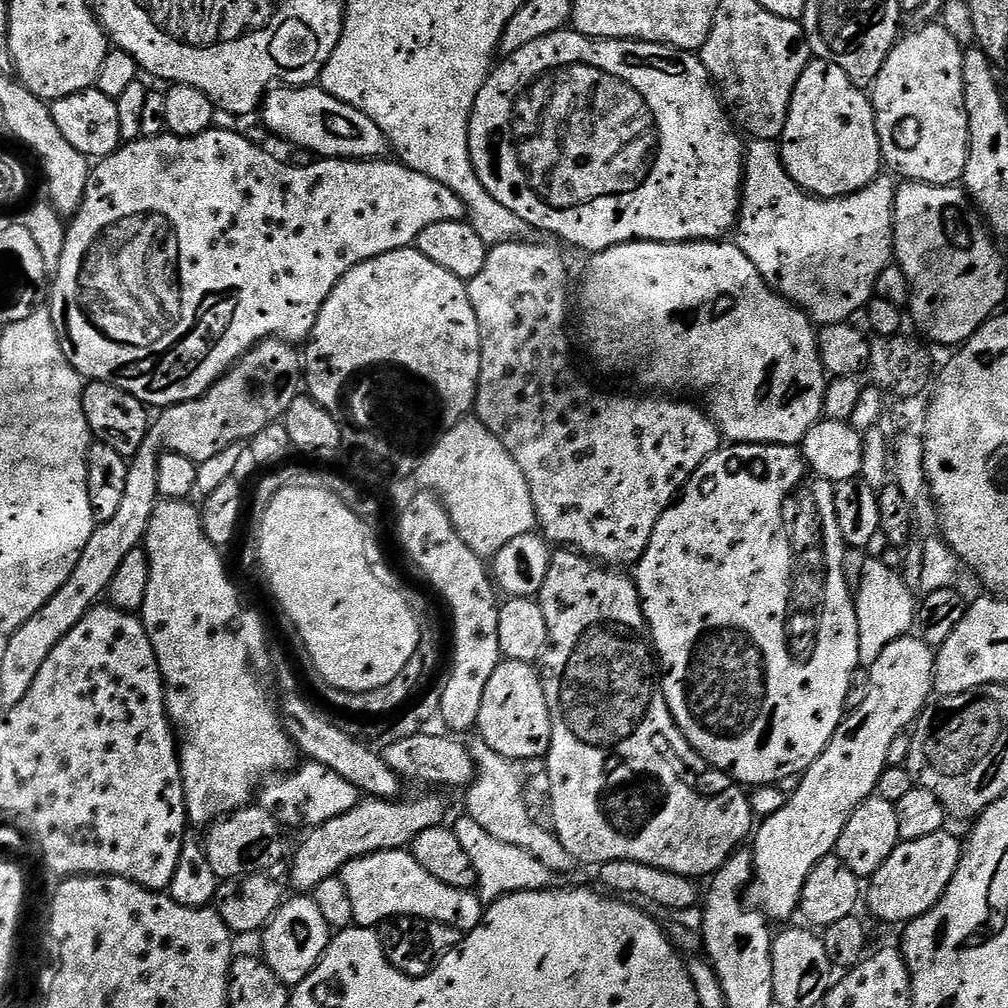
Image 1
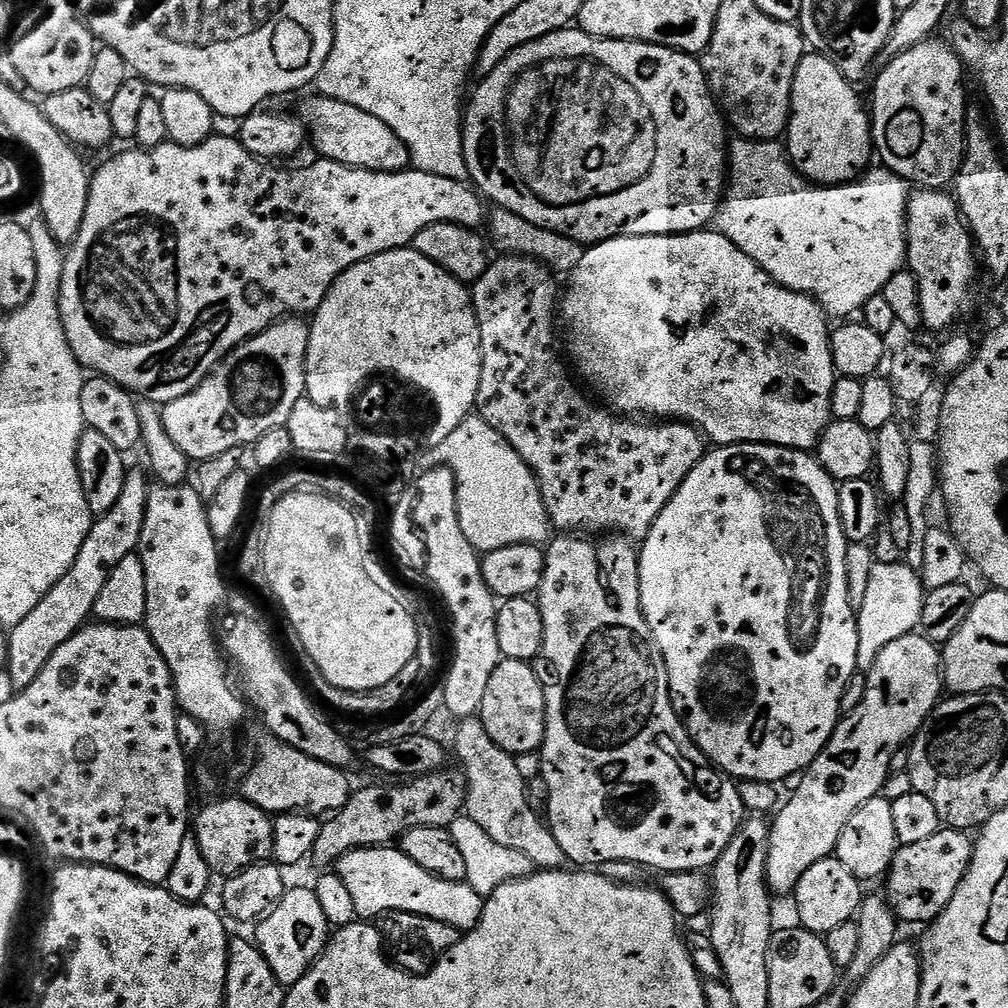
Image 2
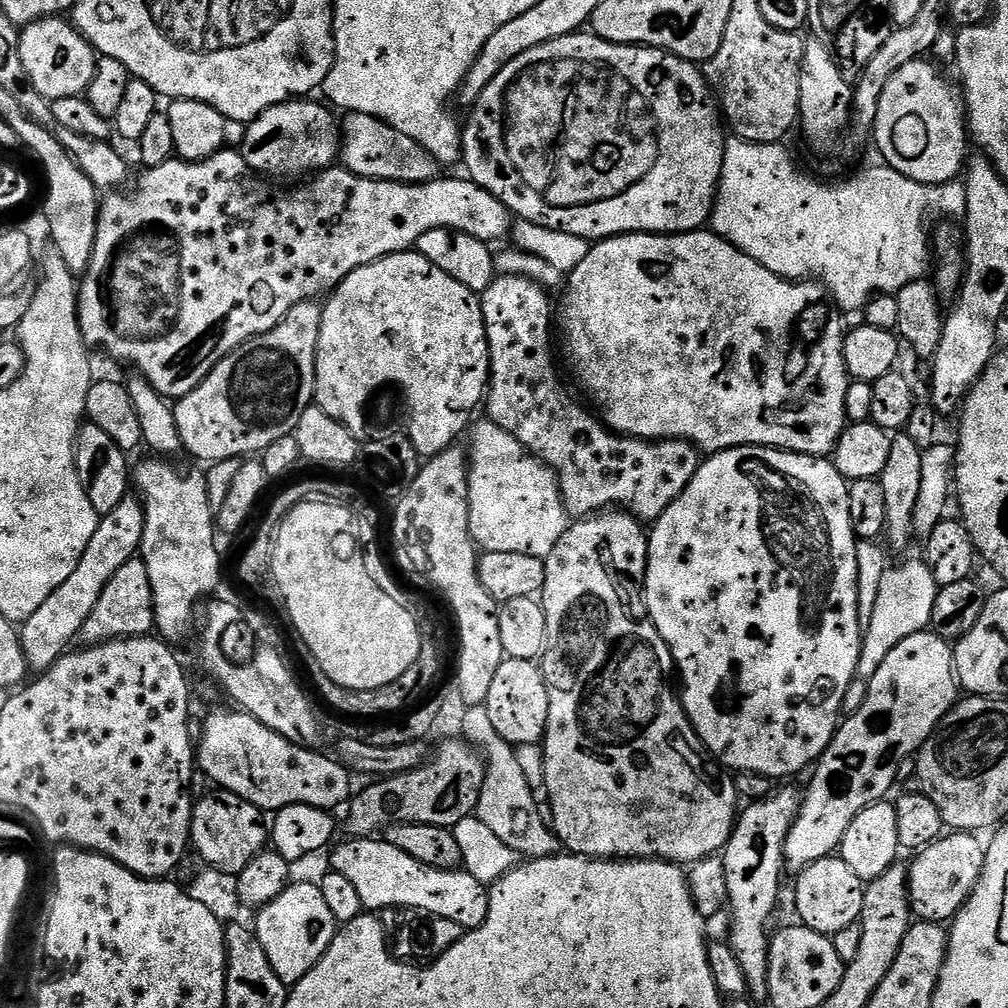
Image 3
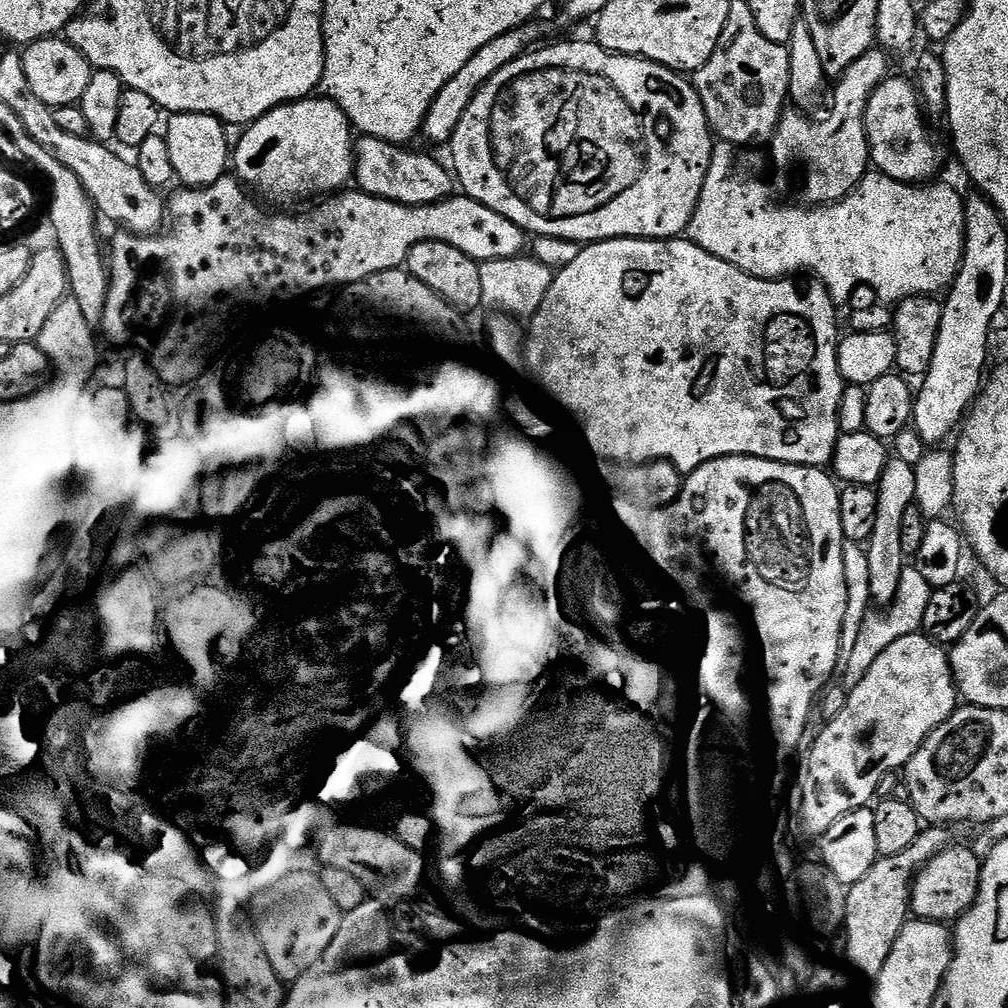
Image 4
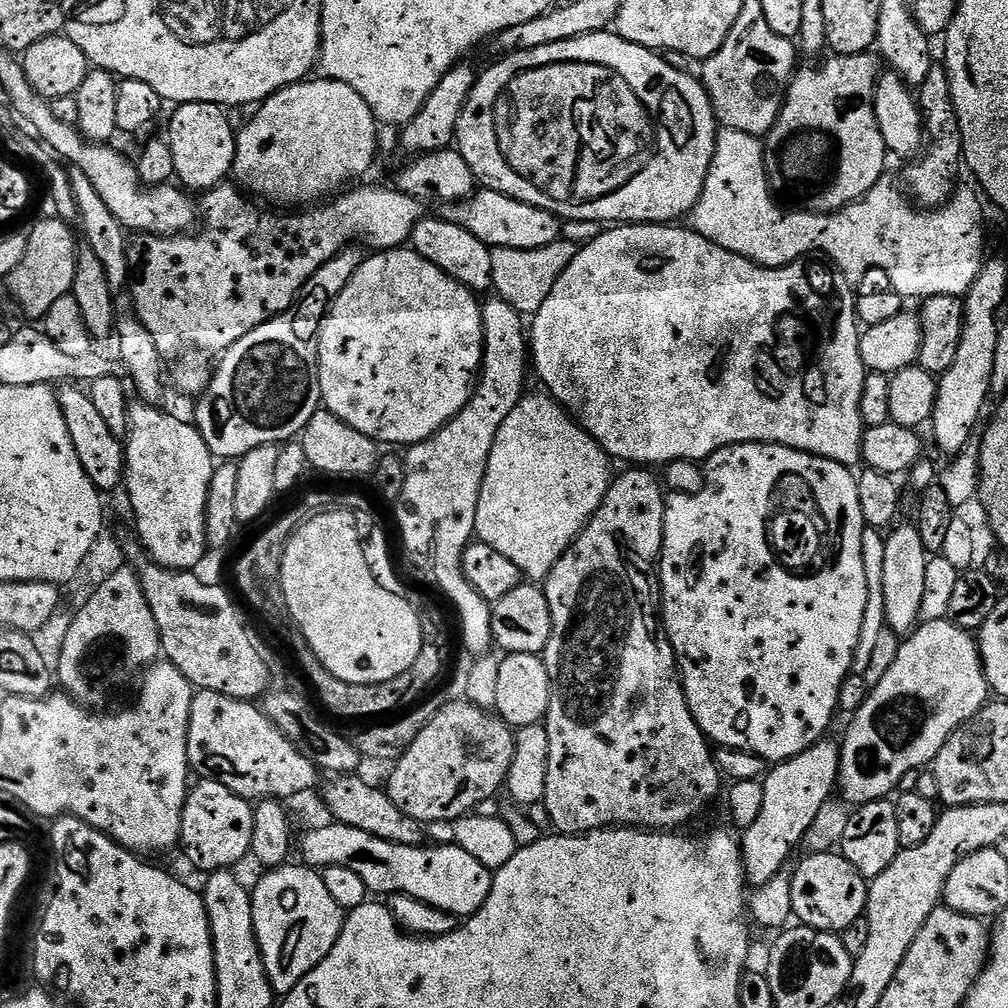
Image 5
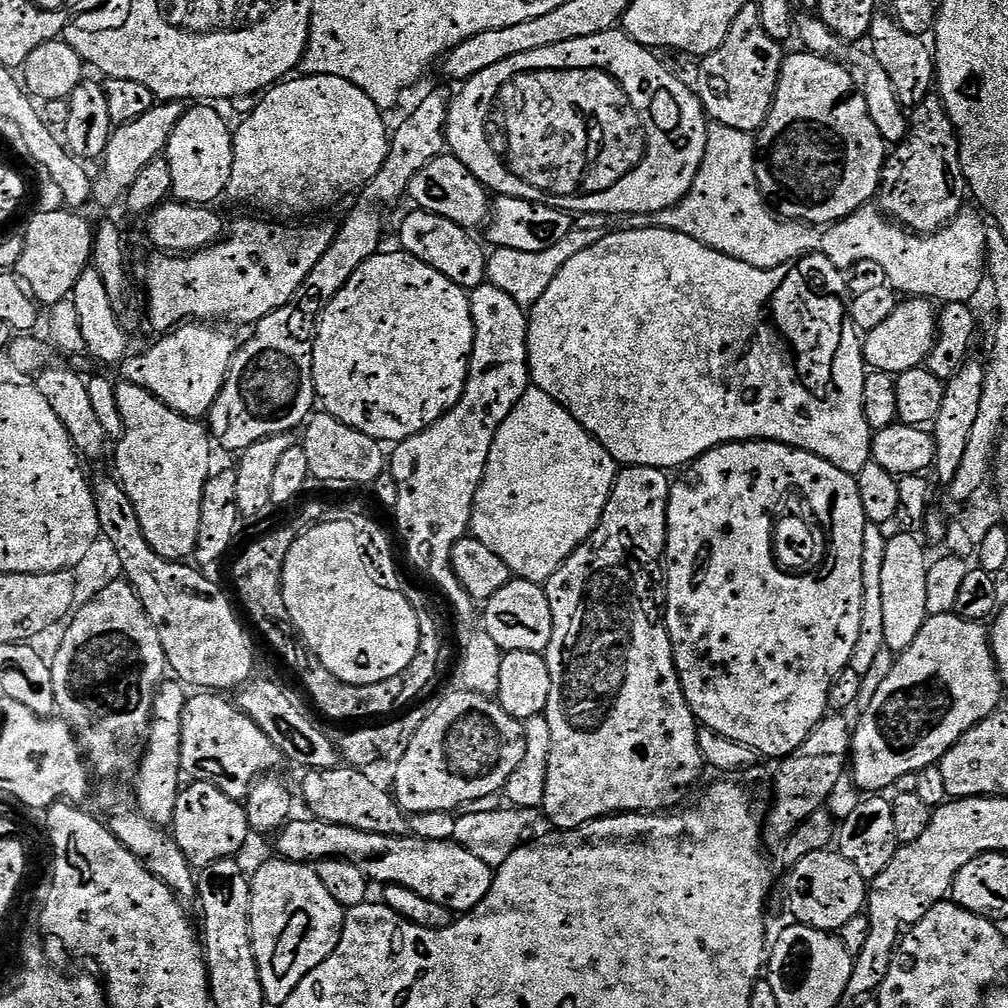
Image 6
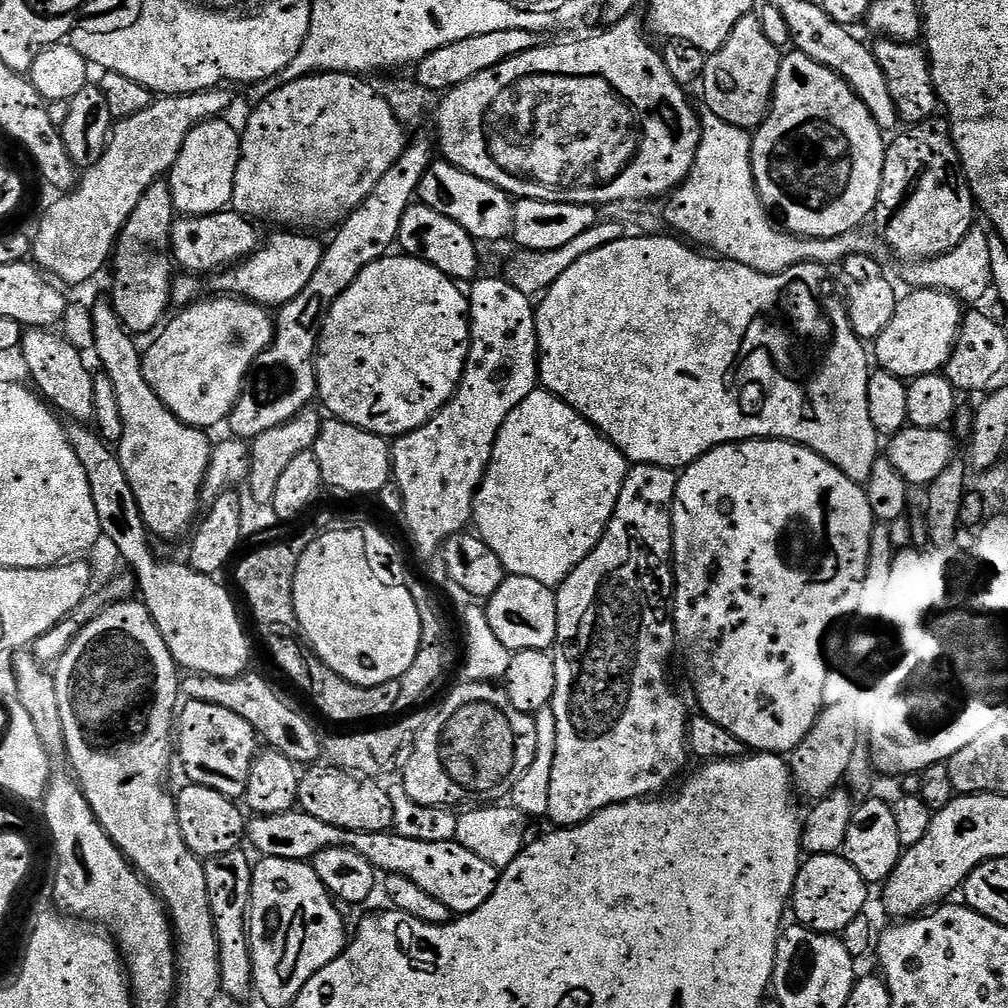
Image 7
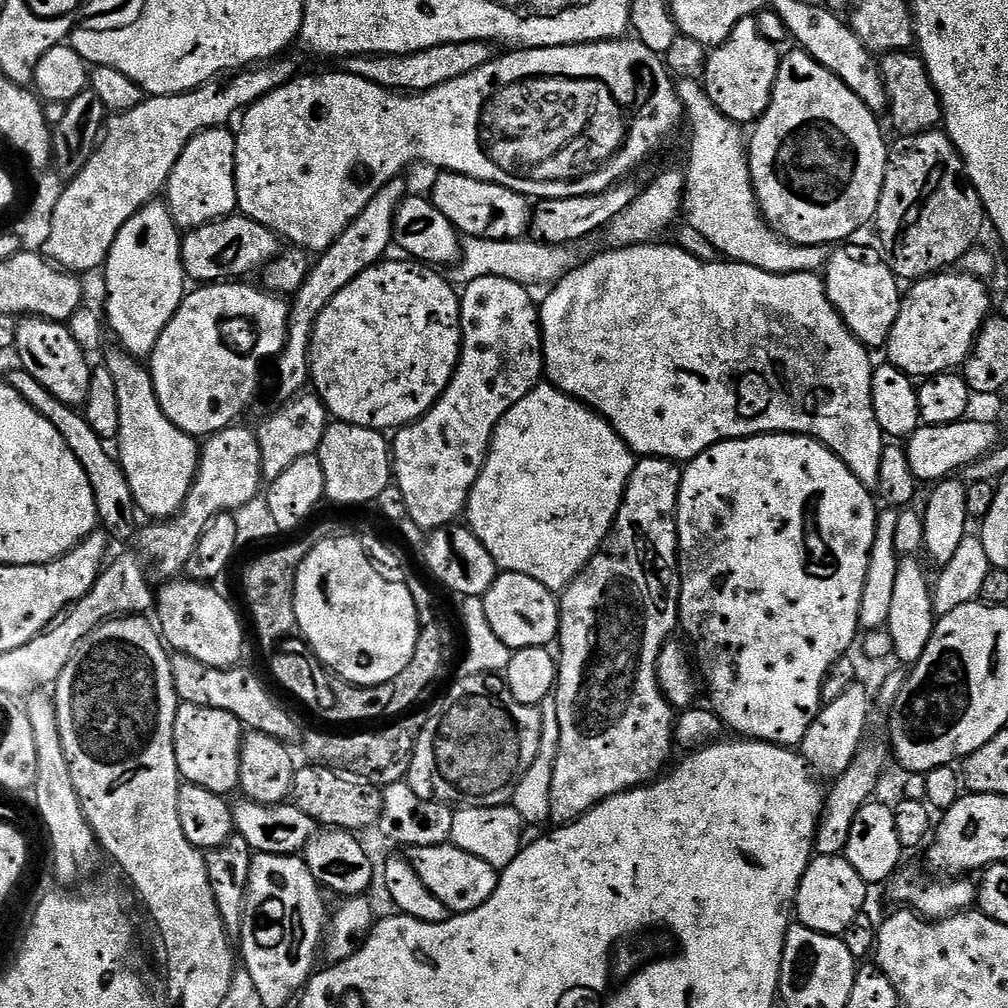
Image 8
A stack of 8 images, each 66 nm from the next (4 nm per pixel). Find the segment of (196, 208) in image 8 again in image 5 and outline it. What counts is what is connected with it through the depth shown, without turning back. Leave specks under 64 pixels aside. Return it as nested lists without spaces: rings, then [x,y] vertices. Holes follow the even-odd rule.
[[[202,102],[181,104],[175,111],[168,124],[166,139],[174,154],[179,183],[188,190],[211,190],[225,183],[232,172],[232,163],[236,160],[237,133],[234,128],[232,132],[229,113],[221,105]]]

